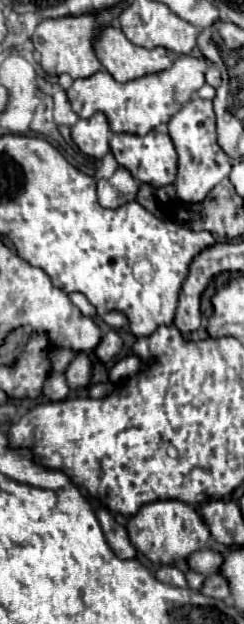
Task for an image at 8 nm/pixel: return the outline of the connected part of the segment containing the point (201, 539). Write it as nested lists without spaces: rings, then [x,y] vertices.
[[[161,500],[145,504],[135,516],[129,518],[125,528],[131,544],[155,564],[169,564],[173,560],[187,558],[191,552],[205,548],[211,536],[197,508],[181,500]]]

